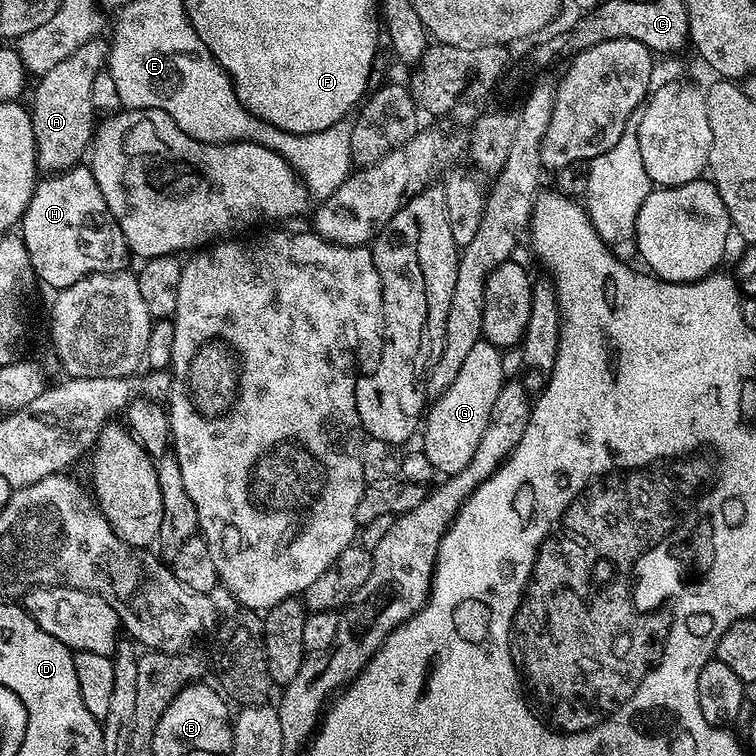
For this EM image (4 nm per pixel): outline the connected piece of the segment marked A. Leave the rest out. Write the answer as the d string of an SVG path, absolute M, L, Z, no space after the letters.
M104 38L88 41L37 79L40 81L32 92L30 111L36 143L36 166L41 173L64 172L77 167L83 161L80 159L89 155L98 120L94 102L90 102L90 90L94 78L98 78L107 65L109 47L109 41Z

